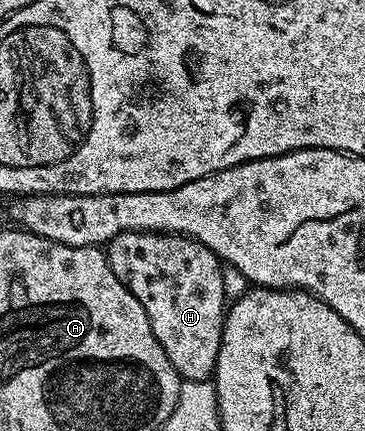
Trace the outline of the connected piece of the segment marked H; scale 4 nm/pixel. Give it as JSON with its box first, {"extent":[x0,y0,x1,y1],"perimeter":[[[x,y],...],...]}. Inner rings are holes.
{"extent":[107,233,227,381],"perimeter":[[[120,233],[107,246],[111,271],[119,275],[121,282],[143,303],[147,319],[151,319],[151,331],[159,339],[159,347],[167,351],[171,367],[182,381],[208,381],[216,374],[219,359],[219,343],[225,326],[227,298],[223,291],[223,263],[203,243],[193,237],[181,237],[178,233]]]}

